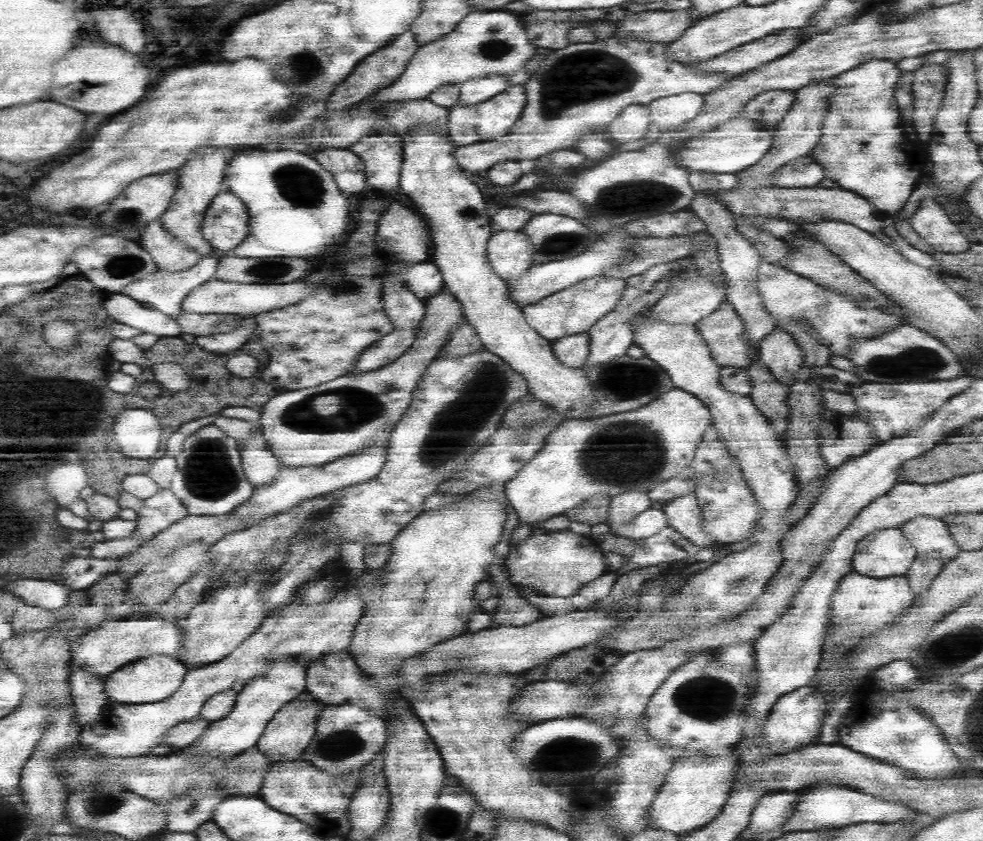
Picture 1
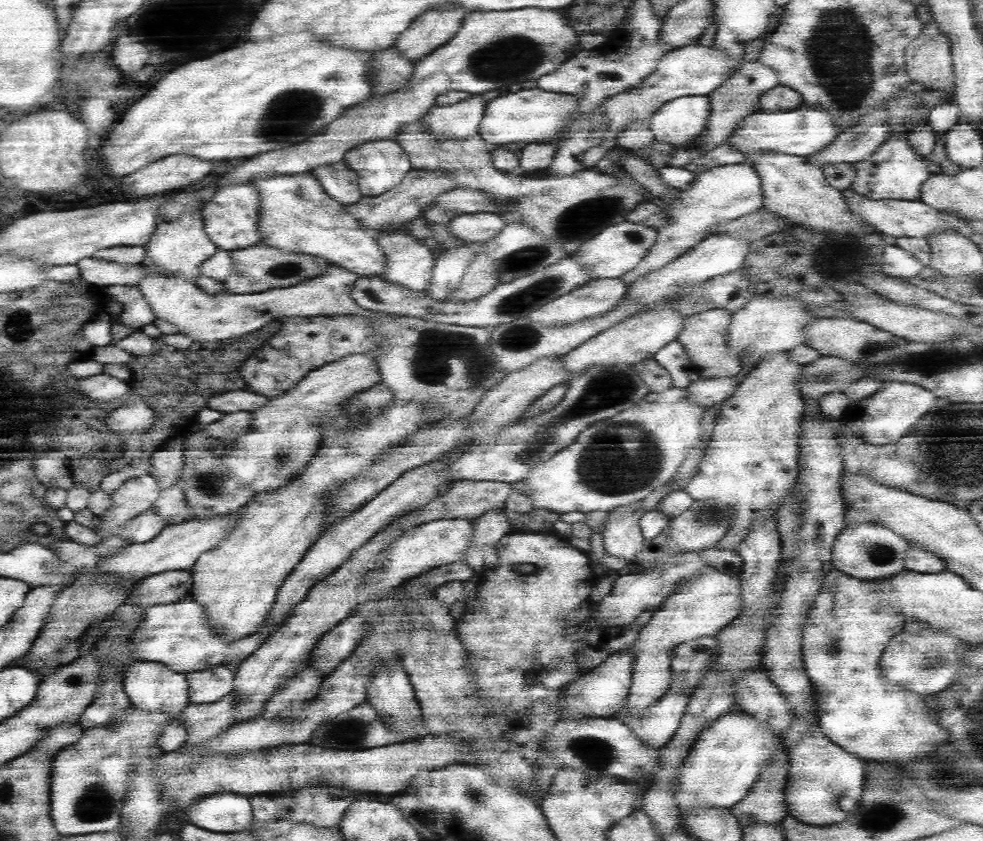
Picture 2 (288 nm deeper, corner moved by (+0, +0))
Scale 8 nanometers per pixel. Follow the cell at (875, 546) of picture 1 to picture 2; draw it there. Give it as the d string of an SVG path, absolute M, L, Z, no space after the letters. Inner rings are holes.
M858 524L852 528L842 530L842 534L836 538L832 548L832 568L842 570L844 574L850 574L854 578L886 578L886 576L898 576L898 572L906 570L906 552L910 548L910 542L894 532L888 526L878 524Z

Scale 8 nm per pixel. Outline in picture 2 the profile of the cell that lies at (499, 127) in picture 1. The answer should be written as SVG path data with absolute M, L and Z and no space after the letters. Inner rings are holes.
M538 86L532 90L520 90L516 94L500 94L496 100L488 102L484 118L480 120L480 138L494 146L506 146L510 142L544 142L556 136L564 118L576 110L576 100L572 96L558 96L554 92L544 92Z

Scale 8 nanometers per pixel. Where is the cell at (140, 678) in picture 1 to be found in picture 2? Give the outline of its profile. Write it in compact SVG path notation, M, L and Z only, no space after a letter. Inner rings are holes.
M134 660L132 664L128 664L128 668L124 668L124 692L128 694L130 704L138 710L184 712L184 708L190 704L188 676L170 670L166 664Z

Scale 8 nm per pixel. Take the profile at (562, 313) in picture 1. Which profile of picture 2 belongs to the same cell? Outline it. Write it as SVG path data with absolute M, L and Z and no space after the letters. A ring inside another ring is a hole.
M622 278L594 280L594 282L588 282L572 292L568 292L566 296L552 300L550 304L544 304L544 308L530 312L528 320L532 320L534 324L540 324L542 328L572 328L574 324L582 324L586 320L596 320L600 316L610 314L612 308L616 308L628 296L628 288L630 286L626 286Z

